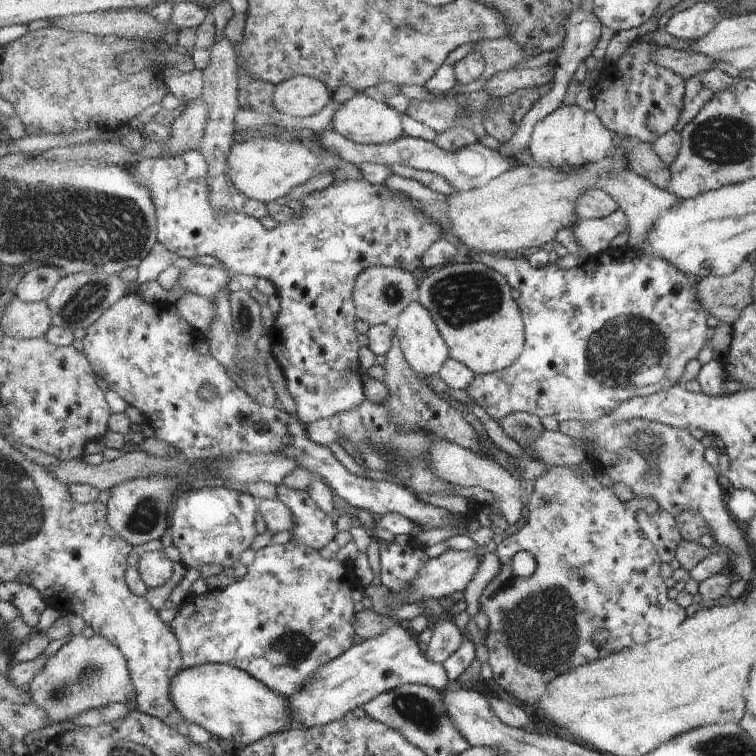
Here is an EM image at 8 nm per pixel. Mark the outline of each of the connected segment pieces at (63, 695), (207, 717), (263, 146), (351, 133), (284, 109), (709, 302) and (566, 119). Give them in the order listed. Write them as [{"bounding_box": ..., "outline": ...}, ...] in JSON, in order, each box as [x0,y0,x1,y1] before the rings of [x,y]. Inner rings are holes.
[{"bounding_box":[26,634,136,723],"outline":[[[97,634],[95,638],[73,636],[71,641],[48,658],[45,668],[26,689],[33,702],[47,712],[49,722],[53,723],[65,722],[77,714],[95,708],[99,710],[109,704],[127,704],[136,696],[125,653],[109,638]]]},{"bounding_box":[171,663,291,745],"outline":[[[207,663],[185,668],[173,678],[171,700],[189,724],[197,724],[218,738],[249,745],[269,734],[287,731],[291,726],[291,708],[286,696],[275,694],[263,682],[244,670],[224,664]]]},{"bounding_box":[227,138,343,205],"outline":[[[258,138],[247,142],[234,143],[227,160],[227,178],[247,198],[259,200],[264,205],[286,197],[294,188],[309,182],[315,176],[337,170],[343,159],[337,154],[322,150],[321,158],[309,150],[308,143],[281,138]]]},{"bounding_box":[333,93,405,145],"outline":[[[357,93],[353,98],[342,102],[333,114],[333,129],[341,136],[362,145],[382,145],[399,140],[405,132],[402,112],[387,103],[377,102],[367,94]]]},{"bounding_box":[273,75,331,118],"outline":[[[299,75],[276,85],[273,104],[279,113],[305,118],[325,110],[331,99],[324,82]]]},{"bounding_box":[695,259,754,324],"outline":[[[745,259],[739,263],[731,274],[725,276],[703,277],[695,286],[695,298],[701,304],[707,315],[715,316],[719,323],[733,324],[739,318],[741,311],[751,303],[751,281],[753,280],[754,271],[751,263]]]},{"bounding_box":[528,104,612,169],"outline":[[[577,104],[562,105],[545,120],[536,124],[528,149],[539,167],[545,169],[581,167],[603,160],[607,156],[607,150],[611,148],[612,136],[596,111],[587,112]]]}]

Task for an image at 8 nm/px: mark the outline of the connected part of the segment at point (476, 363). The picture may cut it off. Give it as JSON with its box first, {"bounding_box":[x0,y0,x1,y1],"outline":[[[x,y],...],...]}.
{"bounding_box":[417,262,525,375],"outline":[[[484,262],[449,263],[420,277],[417,299],[432,314],[440,333],[449,346],[451,359],[468,366],[475,374],[484,375],[513,366],[525,350],[524,318],[518,300],[511,296],[513,287],[501,272]]]}

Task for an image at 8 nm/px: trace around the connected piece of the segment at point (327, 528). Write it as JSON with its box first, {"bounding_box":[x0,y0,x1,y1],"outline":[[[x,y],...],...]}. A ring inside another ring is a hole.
{"bounding_box":[277,484,337,550],"outline":[[[283,484],[277,485],[278,500],[291,508],[297,526],[291,530],[292,542],[307,544],[315,550],[324,549],[337,536],[335,517],[326,514],[317,506],[309,492],[291,490]]]}

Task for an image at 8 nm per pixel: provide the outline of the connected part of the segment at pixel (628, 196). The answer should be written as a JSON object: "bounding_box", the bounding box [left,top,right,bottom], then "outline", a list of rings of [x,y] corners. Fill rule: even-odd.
{"bounding_box":[601,168,679,253],"outline":[[[629,168],[627,170],[613,170],[609,172],[607,176],[601,178],[601,189],[605,191],[605,194],[609,194],[619,204],[620,210],[625,212],[627,216],[627,240],[626,244],[633,250],[634,253],[642,251],[645,248],[643,240],[647,238],[647,232],[651,230],[655,218],[659,216],[659,212],[667,210],[667,208],[675,208],[679,199],[673,196],[666,190],[661,190],[656,186],[653,186],[649,180],[642,176],[637,176]]]}

